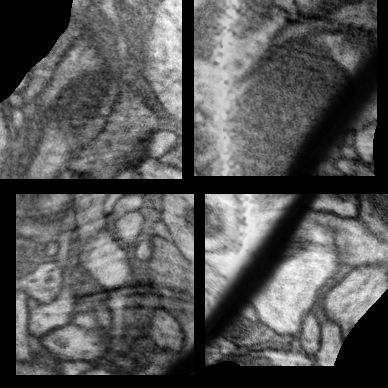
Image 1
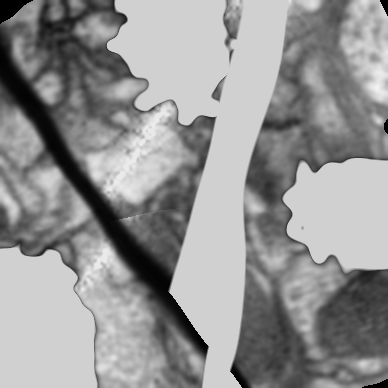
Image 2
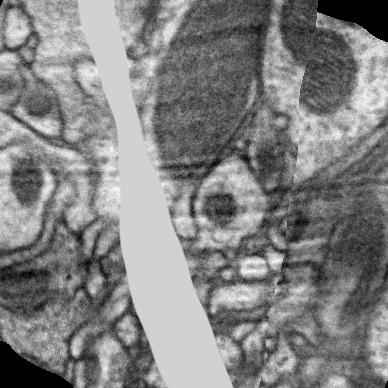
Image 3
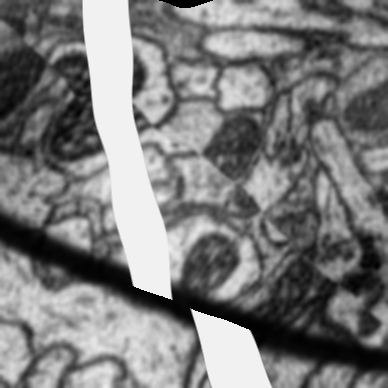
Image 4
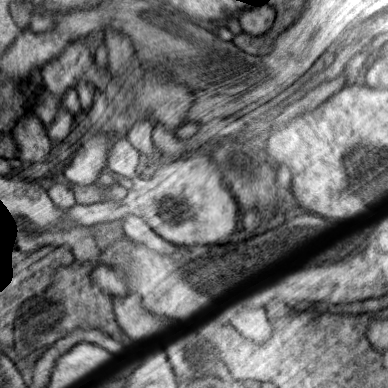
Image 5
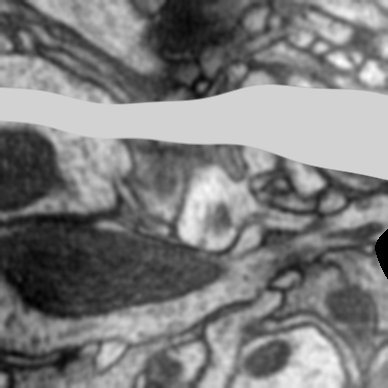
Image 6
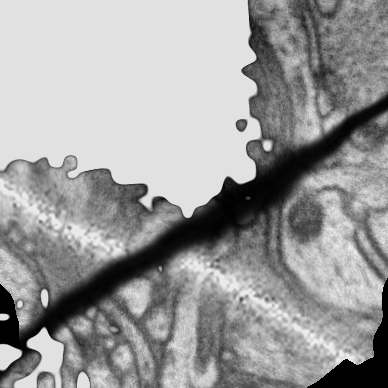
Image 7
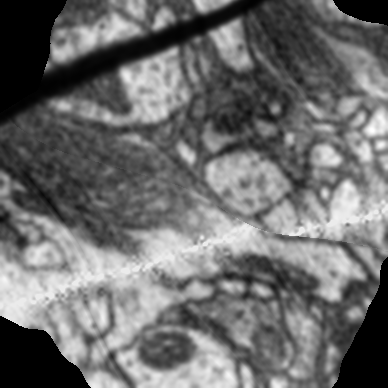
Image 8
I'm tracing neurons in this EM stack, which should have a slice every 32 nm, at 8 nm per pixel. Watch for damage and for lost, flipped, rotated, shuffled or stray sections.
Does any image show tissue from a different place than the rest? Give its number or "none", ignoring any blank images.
4

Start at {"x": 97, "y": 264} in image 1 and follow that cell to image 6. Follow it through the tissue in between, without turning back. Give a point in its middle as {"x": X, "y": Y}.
{"x": 306, "y": 181}

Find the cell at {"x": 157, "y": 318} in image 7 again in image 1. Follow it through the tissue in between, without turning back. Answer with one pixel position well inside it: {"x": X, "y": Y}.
{"x": 166, "y": 332}

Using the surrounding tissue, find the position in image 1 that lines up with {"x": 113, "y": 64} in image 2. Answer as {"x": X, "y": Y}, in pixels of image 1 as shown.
{"x": 102, "y": 307}

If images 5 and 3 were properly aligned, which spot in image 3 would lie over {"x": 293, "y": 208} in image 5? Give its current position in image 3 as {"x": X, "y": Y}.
{"x": 259, "y": 108}

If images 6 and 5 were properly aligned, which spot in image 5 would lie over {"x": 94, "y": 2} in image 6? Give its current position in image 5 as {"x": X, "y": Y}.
{"x": 300, "y": 32}

